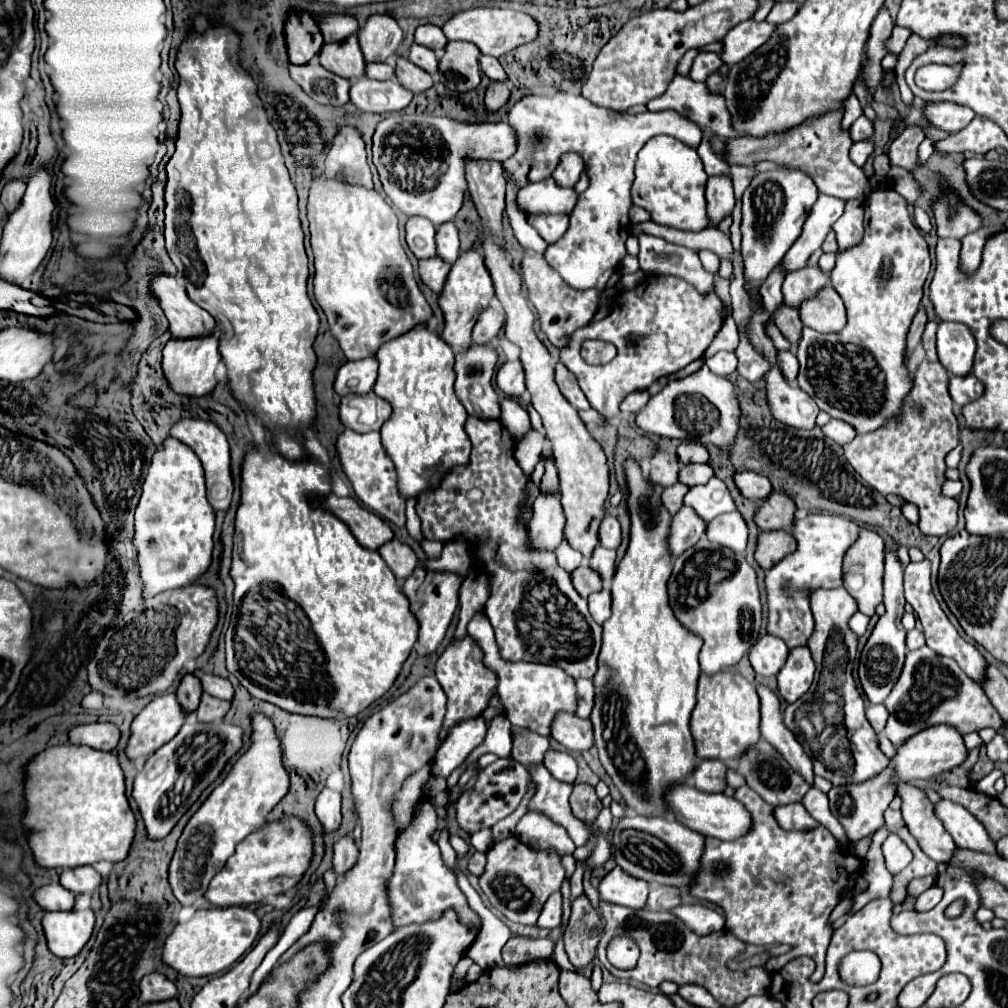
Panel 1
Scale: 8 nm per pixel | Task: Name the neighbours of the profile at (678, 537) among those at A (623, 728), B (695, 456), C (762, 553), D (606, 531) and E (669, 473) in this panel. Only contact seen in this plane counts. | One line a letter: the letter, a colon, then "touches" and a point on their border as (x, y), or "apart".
A: touches (668, 537)
B: apart
C: apart
D: apart
E: apart

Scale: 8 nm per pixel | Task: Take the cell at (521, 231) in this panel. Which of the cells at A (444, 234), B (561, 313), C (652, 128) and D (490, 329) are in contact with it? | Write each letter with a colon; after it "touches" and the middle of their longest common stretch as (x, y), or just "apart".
A: apart
B: touches (534, 251)
C: touches (512, 180)
D: apart

